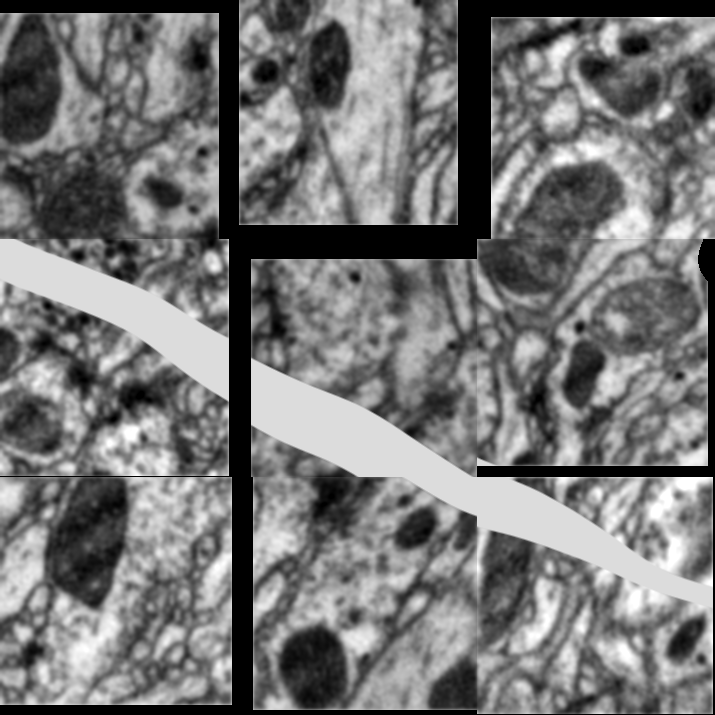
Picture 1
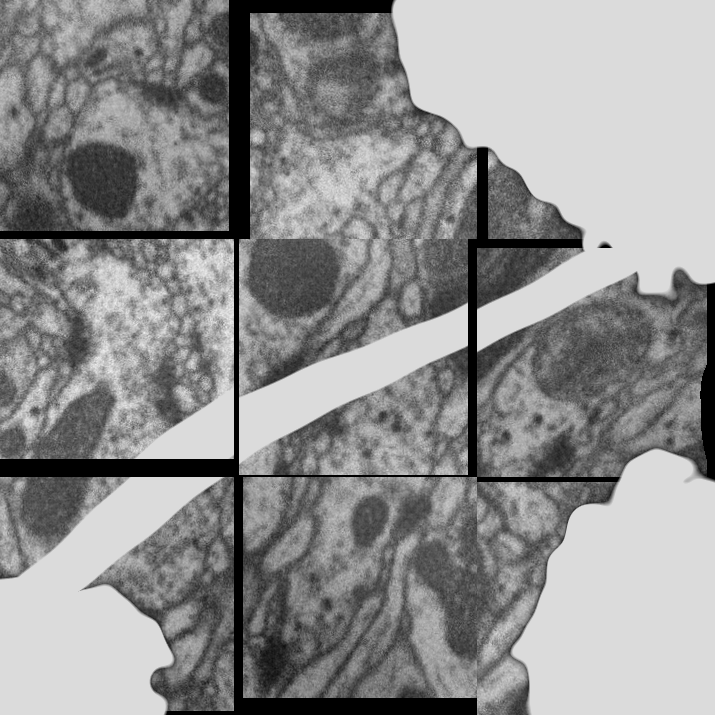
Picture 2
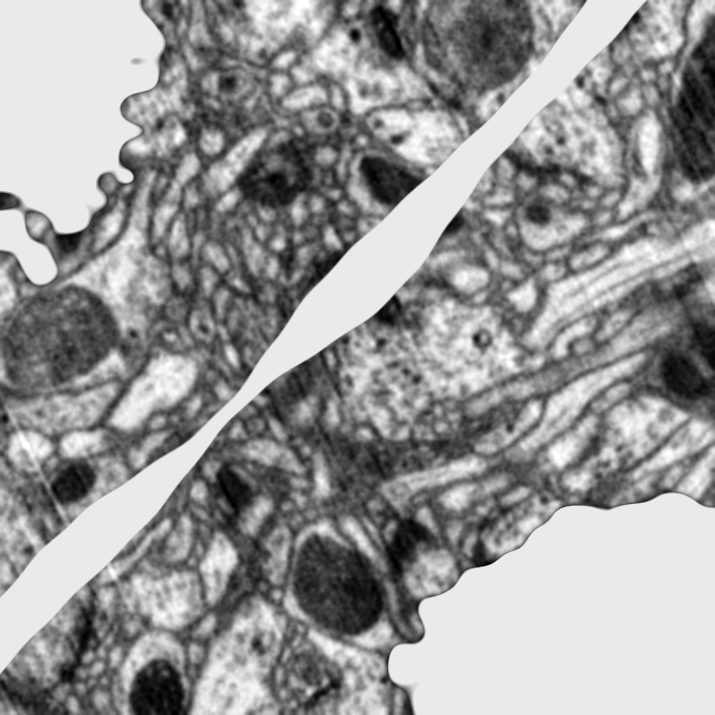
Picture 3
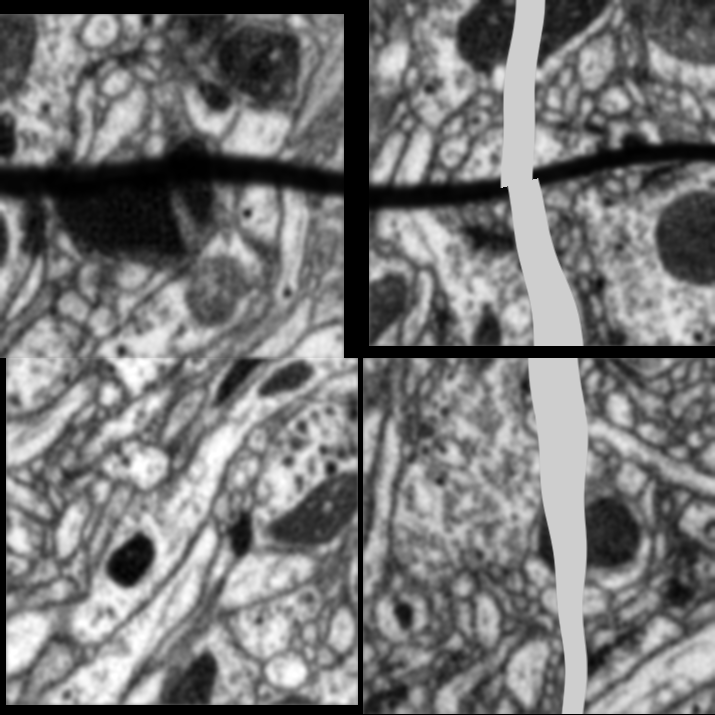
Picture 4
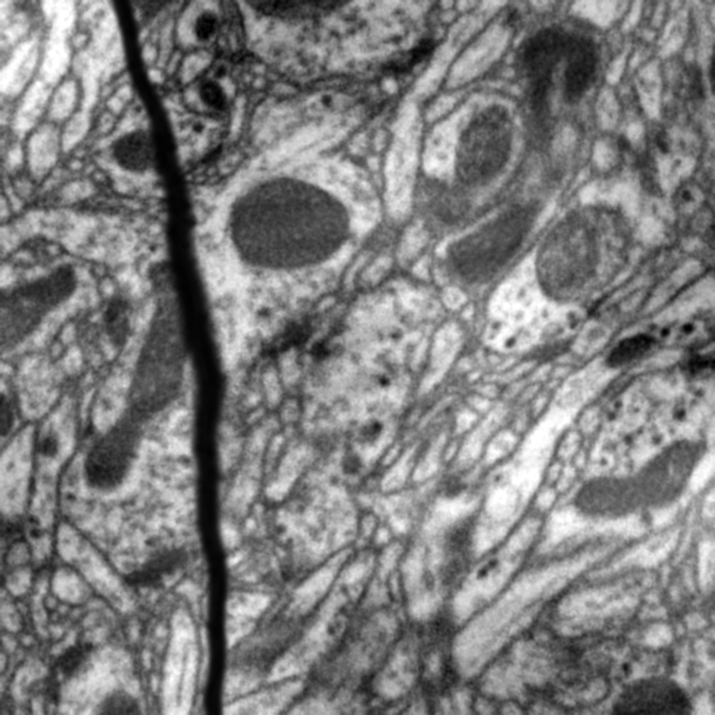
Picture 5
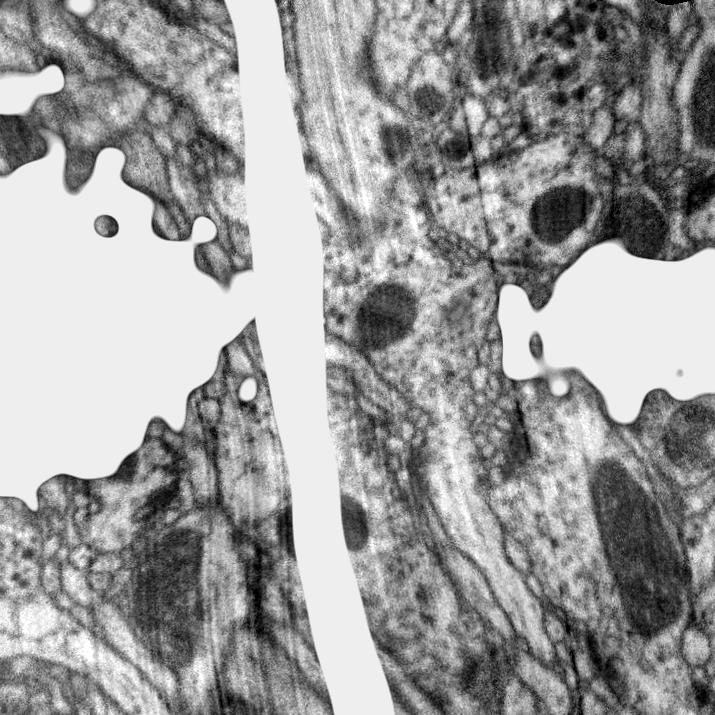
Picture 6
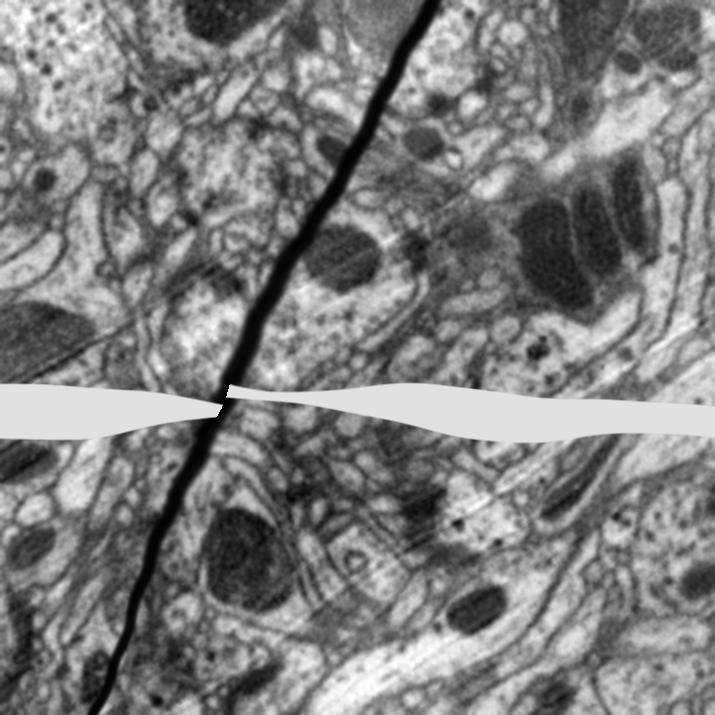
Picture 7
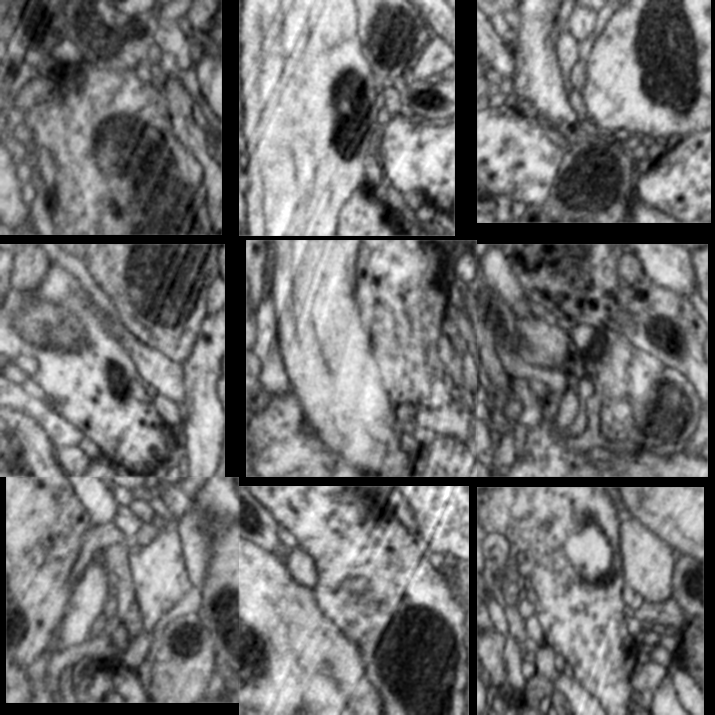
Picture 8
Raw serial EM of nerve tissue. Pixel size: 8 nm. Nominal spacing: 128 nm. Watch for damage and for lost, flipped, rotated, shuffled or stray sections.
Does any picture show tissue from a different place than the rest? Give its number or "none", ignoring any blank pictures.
none

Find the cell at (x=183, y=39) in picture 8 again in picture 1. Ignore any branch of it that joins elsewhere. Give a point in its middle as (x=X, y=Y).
(x=556, y=50)

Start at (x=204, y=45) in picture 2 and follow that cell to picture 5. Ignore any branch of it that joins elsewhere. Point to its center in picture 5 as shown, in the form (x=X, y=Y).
(x=193, y=63)

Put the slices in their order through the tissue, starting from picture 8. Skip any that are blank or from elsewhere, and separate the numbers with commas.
8, 1, 6, 2, 5, 4, 7, 3

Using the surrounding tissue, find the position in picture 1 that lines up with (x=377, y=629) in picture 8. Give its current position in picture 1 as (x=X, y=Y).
(x=350, y=648)

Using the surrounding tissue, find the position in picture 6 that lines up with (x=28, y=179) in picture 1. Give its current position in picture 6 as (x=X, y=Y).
(x=687, y=193)

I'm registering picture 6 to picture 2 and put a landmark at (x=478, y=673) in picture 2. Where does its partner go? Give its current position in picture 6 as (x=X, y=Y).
(x=147, y=672)

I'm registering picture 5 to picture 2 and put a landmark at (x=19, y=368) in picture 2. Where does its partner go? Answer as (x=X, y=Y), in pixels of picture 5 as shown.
(x=55, y=351)

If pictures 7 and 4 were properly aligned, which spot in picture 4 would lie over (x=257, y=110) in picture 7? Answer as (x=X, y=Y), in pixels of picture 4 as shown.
(x=566, y=127)

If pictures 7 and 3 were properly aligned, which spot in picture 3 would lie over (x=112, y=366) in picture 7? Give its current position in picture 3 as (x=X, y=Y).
(x=153, y=368)

